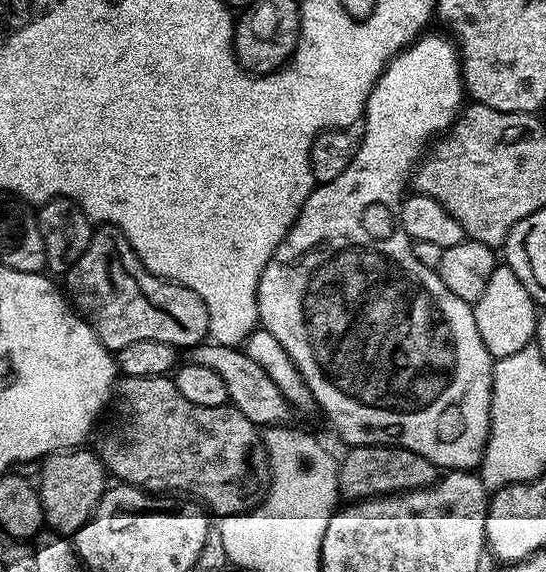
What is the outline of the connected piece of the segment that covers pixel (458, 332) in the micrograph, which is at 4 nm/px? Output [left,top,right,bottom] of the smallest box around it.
[259,33,493,471]

